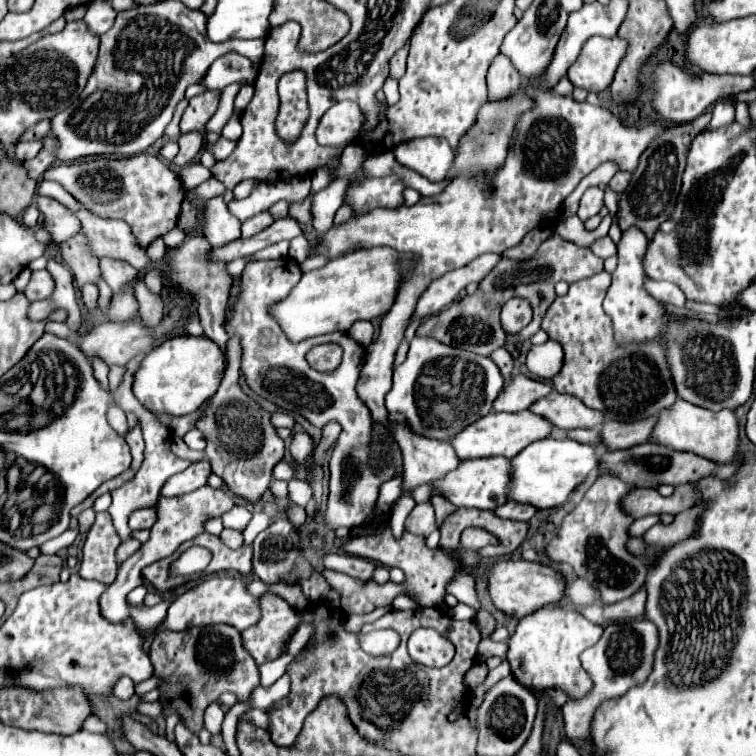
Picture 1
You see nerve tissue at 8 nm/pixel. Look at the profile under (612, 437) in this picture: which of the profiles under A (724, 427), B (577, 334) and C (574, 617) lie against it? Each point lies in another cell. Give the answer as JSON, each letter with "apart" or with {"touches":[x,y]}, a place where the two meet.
{"A":{"touches":[652,428]},"B":{"touches":[631,421]},"C":"apart"}

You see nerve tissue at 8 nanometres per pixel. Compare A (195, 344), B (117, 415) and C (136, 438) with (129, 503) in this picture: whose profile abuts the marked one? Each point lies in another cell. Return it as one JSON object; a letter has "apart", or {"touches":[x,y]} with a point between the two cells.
{"A":{"touches":[134,393]},"B":{"touches":[120,408]},"C":{"touches":[144,443]}}

